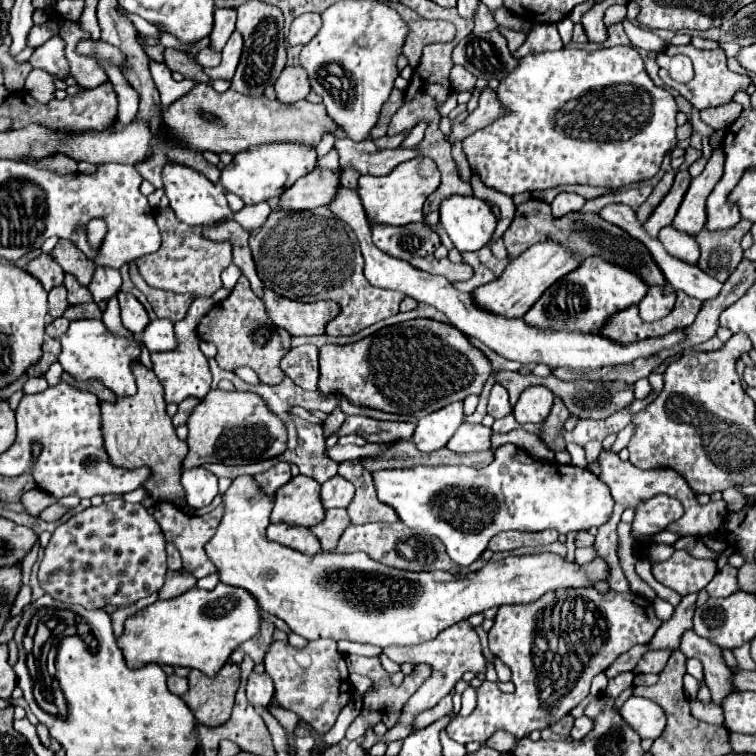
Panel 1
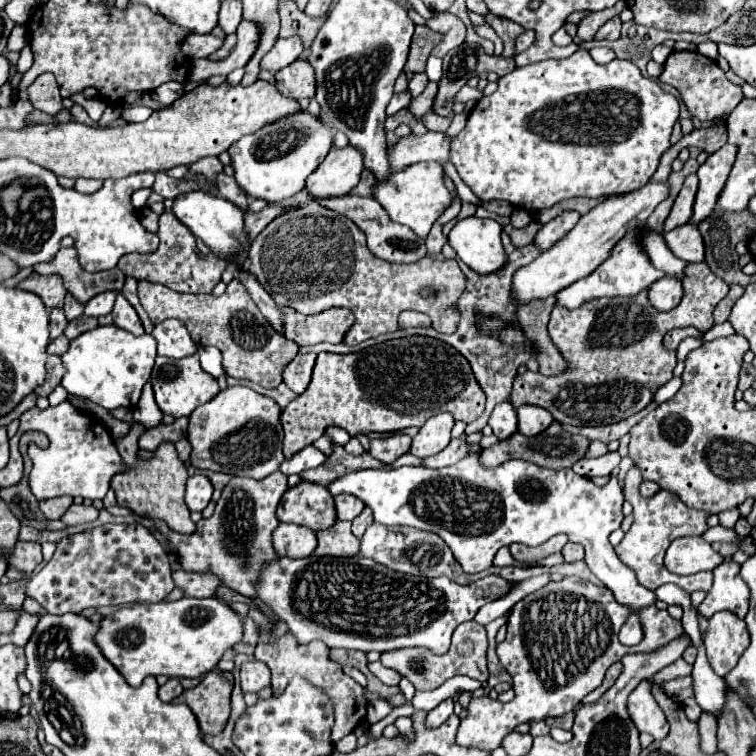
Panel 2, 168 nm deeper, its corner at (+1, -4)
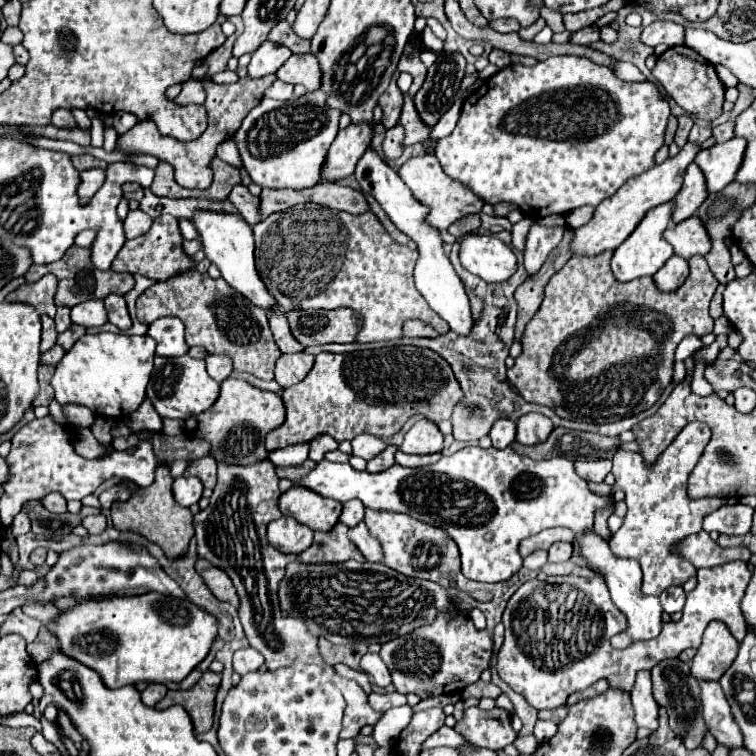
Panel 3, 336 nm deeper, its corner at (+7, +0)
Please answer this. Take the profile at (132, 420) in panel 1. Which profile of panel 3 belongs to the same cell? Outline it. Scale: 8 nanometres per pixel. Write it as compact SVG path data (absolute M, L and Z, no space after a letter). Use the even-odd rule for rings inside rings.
M159 467L155 473L153 485L149 485L145 489L135 487L131 481L127 481L127 483L133 487L133 497L127 503L115 503L111 507L113 527L117 531L135 531L135 533L143 535L151 543L159 545L163 549L163 553L171 559L183 557L187 553L189 541L193 537L193 513L187 507L181 507L175 503L173 493L171 493L173 477L169 475L169 469Z

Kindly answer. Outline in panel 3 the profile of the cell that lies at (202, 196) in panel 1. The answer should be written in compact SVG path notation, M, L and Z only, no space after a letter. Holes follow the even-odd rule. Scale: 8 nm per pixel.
M197 211L195 219L193 219L199 235L201 235L201 243L203 243L203 251L205 257L215 263L221 271L221 277L235 287L239 293L243 293L253 305L271 311L277 307L277 301L273 301L273 297L269 297L269 291L265 289L265 283L261 281L257 269L255 269L255 243L253 243L253 233L251 227L245 223L245 219L241 215L231 215L231 213L213 213L213 211Z

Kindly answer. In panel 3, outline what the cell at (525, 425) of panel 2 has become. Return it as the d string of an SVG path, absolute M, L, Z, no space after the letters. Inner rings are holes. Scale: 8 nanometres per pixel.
M541 413L523 415L517 421L517 441L521 441L521 445L543 443L543 441L547 441L551 431L553 431L551 419L541 415Z

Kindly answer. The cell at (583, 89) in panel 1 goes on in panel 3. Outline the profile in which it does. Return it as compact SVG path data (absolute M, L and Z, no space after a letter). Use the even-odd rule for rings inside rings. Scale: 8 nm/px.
M557 55L557 57L549 57L549 59L541 61L541 63L537 63L535 67L509 65L505 69L497 71L487 81L483 81L483 85L479 87L479 95L477 95L477 89L475 89L465 99L463 113L461 113L461 119L459 119L455 131L449 137L445 137L445 139L441 139L437 143L435 155L437 155L443 171L451 179L457 179L463 185L467 185L485 203L491 203L491 205L495 205L499 201L515 203L515 205L519 205L519 209L525 215L533 215L533 219L543 219L547 215L563 215L563 213L569 213L569 211L573 211L577 207L583 207L583 205L597 207L607 197L613 197L617 193L617 189L625 181L629 181L631 177L637 177L637 175L645 173L647 169L651 169L655 165L655 153L663 145L663 135L665 135L667 119L669 119L669 103L663 97L659 97L659 91L657 91L657 85L655 83L649 83L649 81L647 83L621 81L609 67L595 65L593 61L589 61L585 57L575 57L575 55L561 55L559 57Z

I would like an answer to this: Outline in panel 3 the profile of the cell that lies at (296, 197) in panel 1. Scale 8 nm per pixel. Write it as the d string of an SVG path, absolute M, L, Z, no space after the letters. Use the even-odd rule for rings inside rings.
M349 125L347 129L341 129L337 139L333 141L325 167L323 167L323 179L343 179L355 171L357 161L363 157L365 149L371 145L373 139L373 125Z

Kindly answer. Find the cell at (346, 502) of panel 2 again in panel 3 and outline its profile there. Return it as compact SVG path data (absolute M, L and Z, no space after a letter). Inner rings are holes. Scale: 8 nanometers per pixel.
M353 499L353 501L347 501L343 503L343 513L341 513L341 523L345 523L347 527L353 527L357 523L361 523L365 517L365 507L361 501Z

